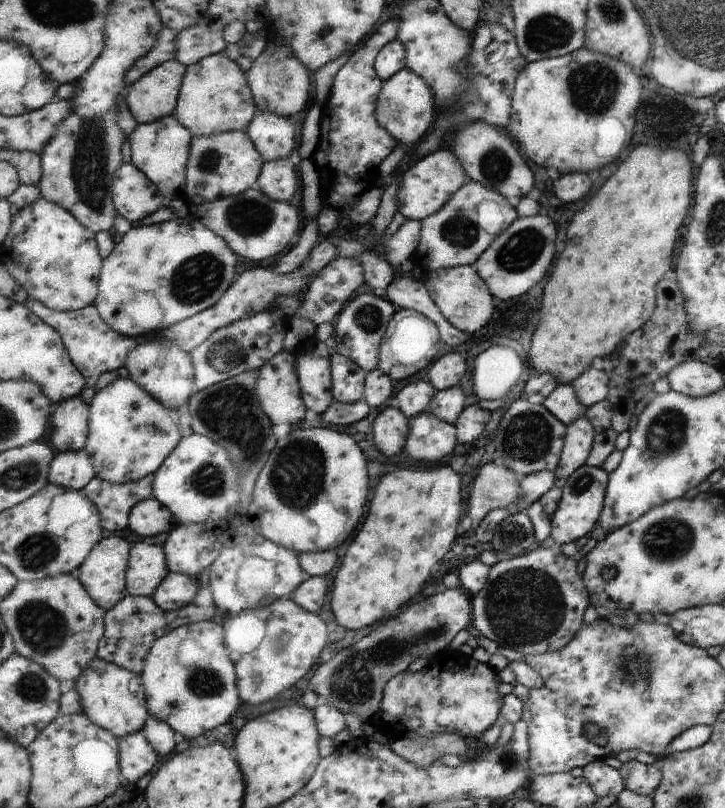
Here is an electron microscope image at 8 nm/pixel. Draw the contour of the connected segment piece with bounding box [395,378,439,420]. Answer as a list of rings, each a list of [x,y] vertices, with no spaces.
[[[423,378],[423,380],[415,380],[411,384],[407,384],[397,396],[395,400],[399,402],[399,410],[403,410],[409,420],[423,414],[425,410],[429,410],[433,398],[437,396],[437,388],[435,384],[429,380],[429,378]]]

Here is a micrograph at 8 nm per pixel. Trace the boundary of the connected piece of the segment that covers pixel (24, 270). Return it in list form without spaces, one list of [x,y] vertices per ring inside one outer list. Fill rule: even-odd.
[[[39,196],[33,204],[27,204],[23,210],[15,210],[13,220],[15,222],[11,224],[11,234],[3,242],[5,260],[1,262],[23,284],[29,296],[59,312],[79,312],[79,310],[91,308],[99,298],[99,282],[105,266],[105,260],[99,254],[97,242],[93,240],[95,232],[83,226],[79,218],[75,218],[69,210],[65,210],[63,206],[43,196]]]

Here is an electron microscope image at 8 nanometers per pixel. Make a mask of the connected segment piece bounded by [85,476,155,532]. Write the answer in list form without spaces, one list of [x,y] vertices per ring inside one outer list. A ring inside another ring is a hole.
[[[97,476],[85,488],[85,494],[99,506],[103,528],[107,532],[117,532],[131,526],[131,512],[139,502],[155,498],[153,484],[155,476],[127,484],[115,484]]]

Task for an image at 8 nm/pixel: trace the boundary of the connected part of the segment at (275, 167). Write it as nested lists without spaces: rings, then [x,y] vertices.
[[[283,158],[275,162],[267,162],[263,166],[263,174],[259,176],[257,188],[261,188],[269,198],[277,202],[289,202],[297,194],[297,166]]]

